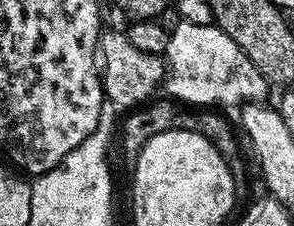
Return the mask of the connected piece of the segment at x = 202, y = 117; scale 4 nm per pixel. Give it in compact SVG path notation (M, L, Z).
M157 96L148 104L130 109L126 114L129 115L126 118L124 115L119 126L119 142L121 138L121 150L125 153L129 164L136 163L137 154L143 148L143 144L151 140L151 136L159 136L168 130L190 130L206 138L221 153L223 160L229 165L229 171L238 191L245 192L248 188L249 174L245 171L245 158L241 155L240 148L237 147L237 138L233 135L228 120L221 115L224 113L213 108L186 108L182 103L168 96Z

